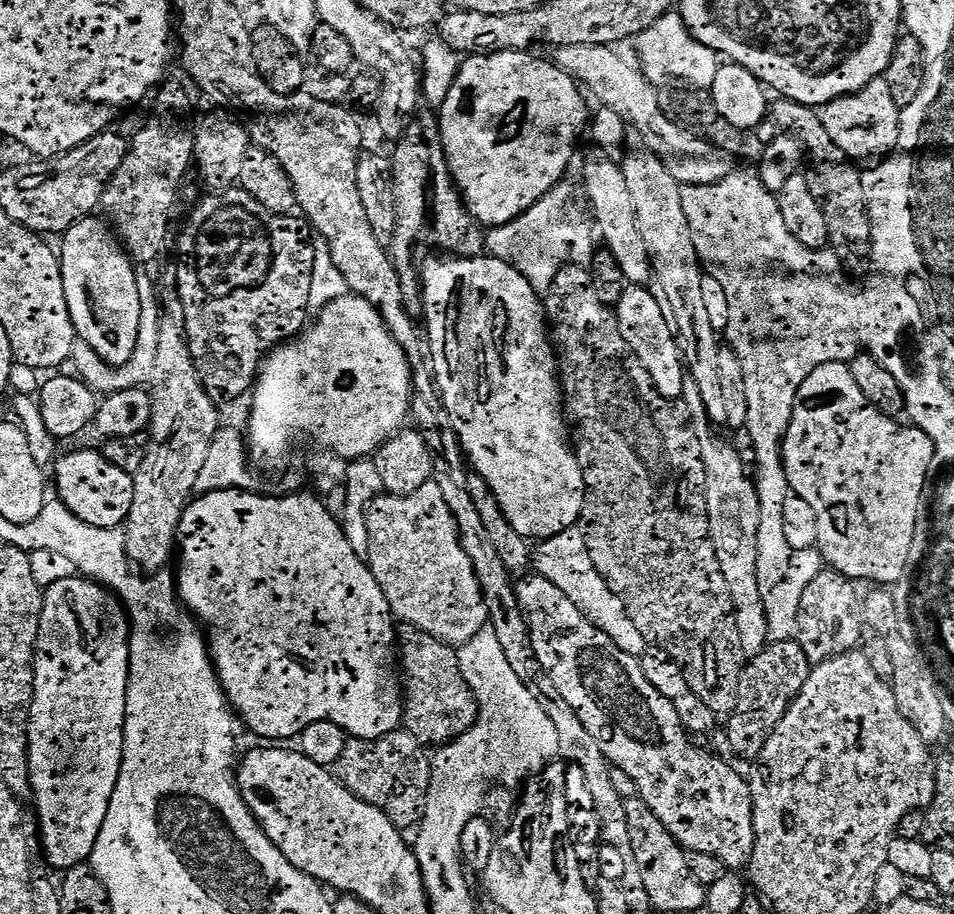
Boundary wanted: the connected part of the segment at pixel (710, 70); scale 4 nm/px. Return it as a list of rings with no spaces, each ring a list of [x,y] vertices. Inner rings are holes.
[[[673,10],[658,18],[658,22],[650,26],[650,30],[635,37],[635,44],[636,52],[640,55],[639,71],[643,72],[649,85],[679,82],[681,85],[691,86],[697,90],[711,89],[718,67],[718,61],[716,61],[718,53],[692,37],[692,29],[685,24],[684,17],[679,11]]]

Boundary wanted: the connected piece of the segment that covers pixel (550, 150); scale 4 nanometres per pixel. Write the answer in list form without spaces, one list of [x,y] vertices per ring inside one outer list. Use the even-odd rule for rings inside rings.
[[[513,50],[511,52],[489,51],[487,54],[469,55],[458,70],[457,77],[454,78],[453,85],[450,86],[450,92],[446,95],[444,104],[438,109],[441,142],[444,144],[443,159],[448,160],[448,168],[452,171],[453,176],[451,176],[451,179],[462,193],[463,201],[473,218],[481,226],[487,226],[489,229],[494,229],[500,224],[508,224],[514,218],[518,218],[523,212],[530,210],[530,206],[537,204],[551,188],[555,188],[557,184],[565,179],[564,171],[567,170],[568,163],[571,162],[572,155],[576,152],[576,139],[583,132],[585,135],[586,125],[590,120],[589,101],[586,99],[581,85],[577,84],[575,80],[571,80],[564,71],[547,59],[544,59],[545,61],[539,60],[536,56],[528,55],[532,54],[524,50]]]

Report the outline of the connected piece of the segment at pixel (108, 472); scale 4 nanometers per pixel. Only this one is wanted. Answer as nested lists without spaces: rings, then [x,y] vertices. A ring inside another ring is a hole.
[[[68,452],[56,464],[55,495],[82,522],[99,528],[120,528],[134,502],[134,479],[96,452]]]

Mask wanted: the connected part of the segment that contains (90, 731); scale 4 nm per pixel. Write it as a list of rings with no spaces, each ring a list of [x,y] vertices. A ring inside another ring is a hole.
[[[79,575],[66,578],[62,582],[54,582],[44,593],[44,609],[40,615],[40,629],[36,639],[36,657],[32,660],[32,707],[28,709],[28,727],[26,729],[26,745],[28,747],[28,778],[30,792],[36,795],[36,812],[40,815],[40,836],[44,839],[44,852],[48,860],[59,870],[77,868],[91,857],[94,846],[98,842],[98,834],[102,830],[102,822],[106,822],[106,810],[110,810],[110,798],[114,794],[114,786],[118,786],[118,774],[122,766],[122,750],[124,749],[124,715],[126,714],[126,698],[124,692],[128,688],[127,679],[116,680],[122,670],[128,666],[128,638],[130,620],[126,609],[109,589],[95,580],[81,578]]]

